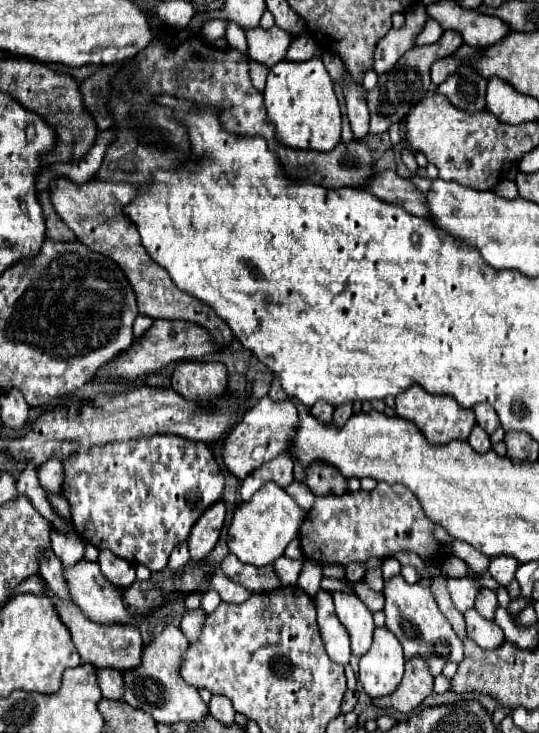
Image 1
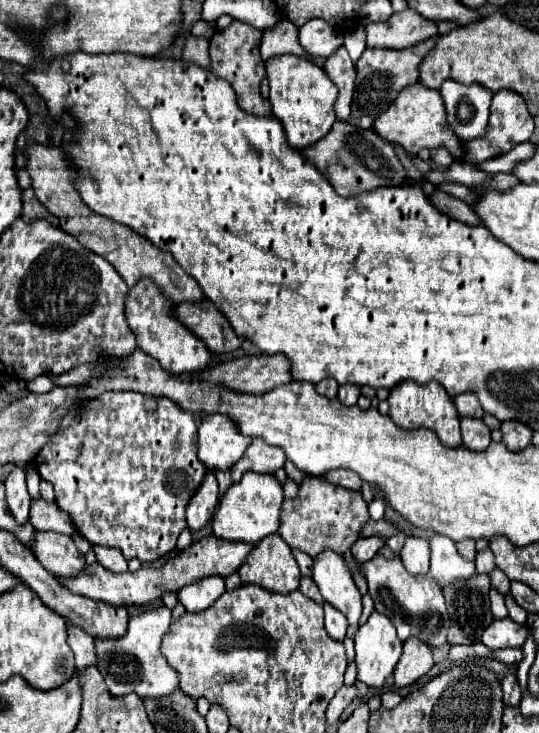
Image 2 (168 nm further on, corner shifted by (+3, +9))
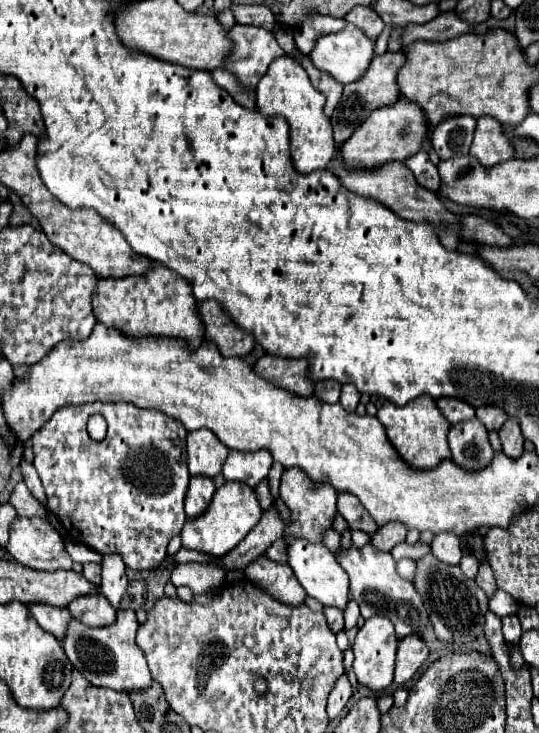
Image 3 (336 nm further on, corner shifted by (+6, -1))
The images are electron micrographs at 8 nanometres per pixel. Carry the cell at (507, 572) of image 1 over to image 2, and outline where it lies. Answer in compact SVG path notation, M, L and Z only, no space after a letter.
M486 548L484 552L480 552L480 554L476 556L474 562L476 562L476 570L478 570L478 572L486 572L486 574L490 574L490 572L496 568L494 554L492 554L490 548Z

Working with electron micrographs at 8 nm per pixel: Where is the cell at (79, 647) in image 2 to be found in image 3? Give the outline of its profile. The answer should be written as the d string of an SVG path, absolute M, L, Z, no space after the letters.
M27 604L27 608L29 608L29 614L37 620L37 624L43 630L47 630L55 638L63 640L67 622L71 620L67 608L57 608L57 606L51 606L51 604Z

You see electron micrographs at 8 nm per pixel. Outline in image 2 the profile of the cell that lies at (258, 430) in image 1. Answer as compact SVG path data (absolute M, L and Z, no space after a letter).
M226 414L208 416L198 426L198 458L210 470L230 470L250 442L252 438L238 432L238 424Z

